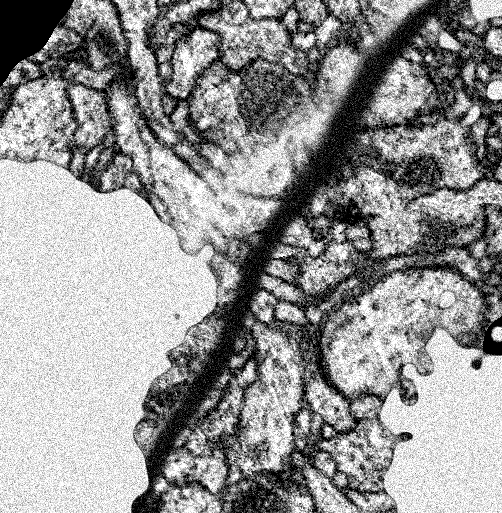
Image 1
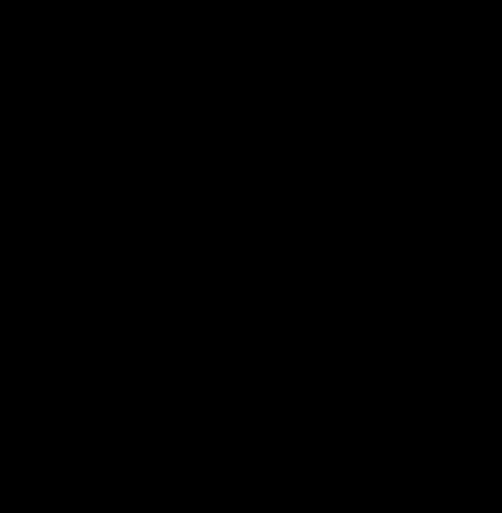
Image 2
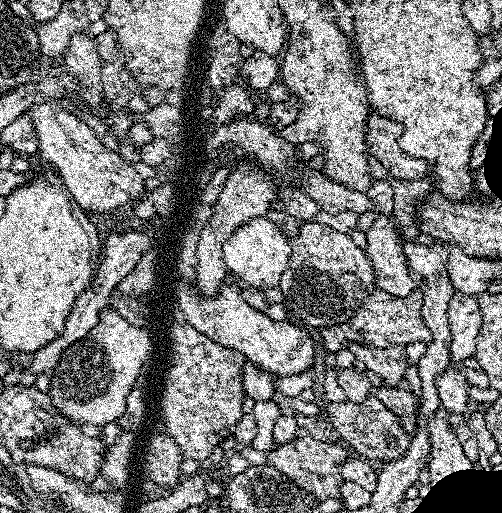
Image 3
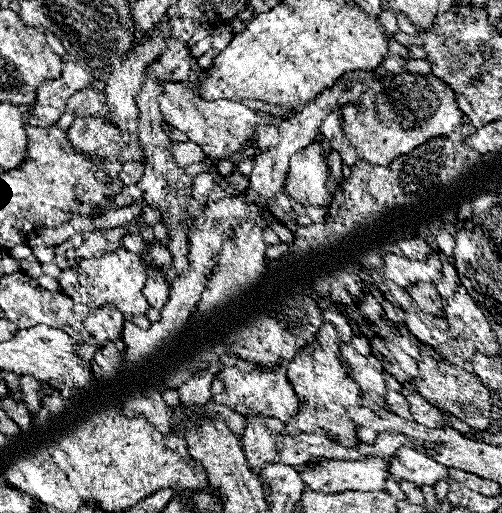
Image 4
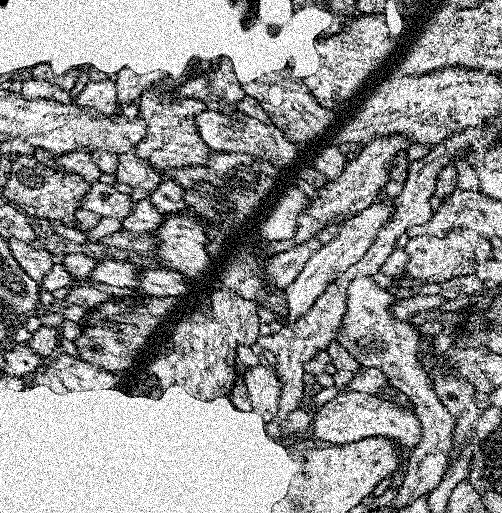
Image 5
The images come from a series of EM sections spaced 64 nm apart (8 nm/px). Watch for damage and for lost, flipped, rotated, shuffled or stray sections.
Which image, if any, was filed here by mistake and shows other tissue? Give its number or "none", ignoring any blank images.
none

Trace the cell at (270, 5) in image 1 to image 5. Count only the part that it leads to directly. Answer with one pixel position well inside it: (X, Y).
(133, 171)

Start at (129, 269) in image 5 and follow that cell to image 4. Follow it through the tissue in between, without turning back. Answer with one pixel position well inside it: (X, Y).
(394, 268)

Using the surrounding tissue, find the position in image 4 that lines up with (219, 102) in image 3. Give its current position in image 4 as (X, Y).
(143, 331)

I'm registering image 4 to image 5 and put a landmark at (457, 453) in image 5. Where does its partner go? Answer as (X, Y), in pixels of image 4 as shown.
(138, 60)

